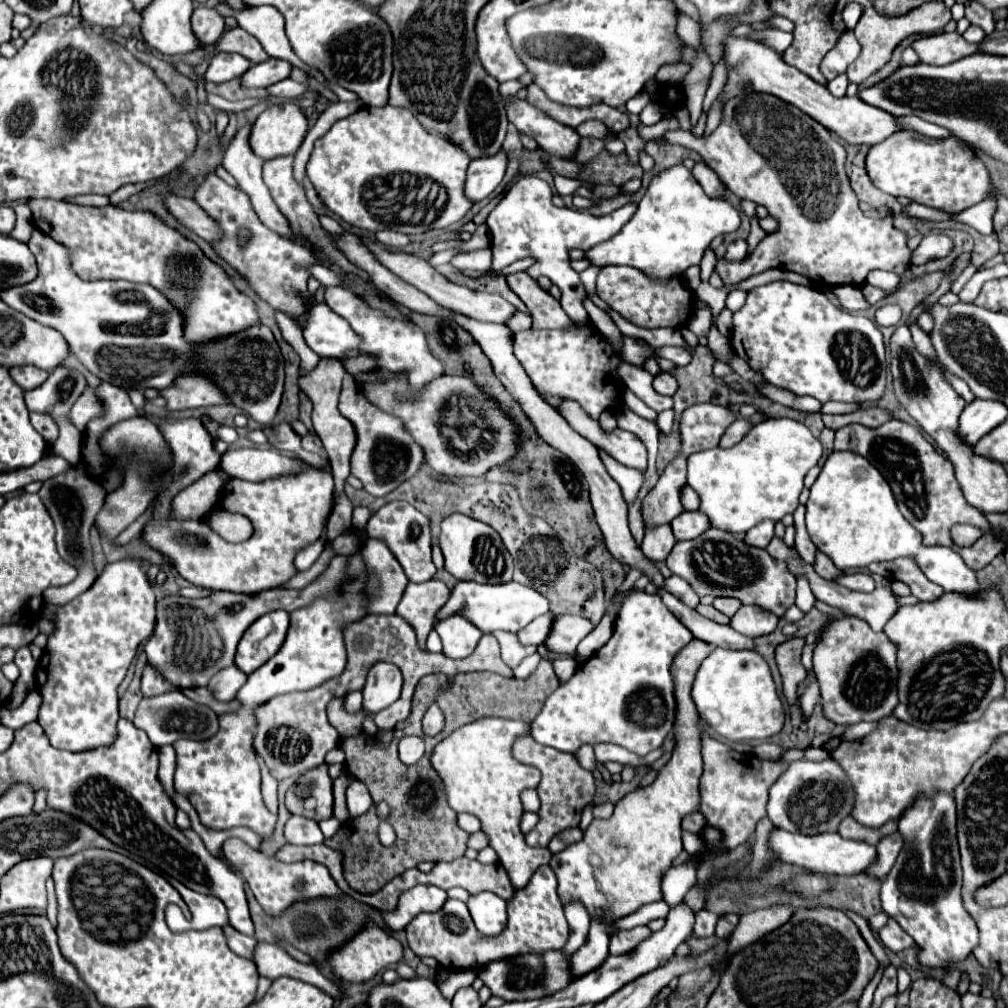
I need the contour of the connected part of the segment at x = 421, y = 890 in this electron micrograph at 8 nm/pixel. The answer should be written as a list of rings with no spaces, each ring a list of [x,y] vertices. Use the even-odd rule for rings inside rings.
[[[417,885],[413,889],[403,891],[395,911],[379,913],[379,915],[391,933],[399,933],[407,927],[411,919],[415,919],[415,915],[423,911],[439,911],[445,901],[447,901],[447,893],[443,889],[433,885]]]

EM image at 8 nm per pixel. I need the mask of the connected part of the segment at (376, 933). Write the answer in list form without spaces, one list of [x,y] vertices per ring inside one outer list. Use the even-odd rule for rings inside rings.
[[[369,921],[365,931],[361,931],[353,941],[349,941],[347,945],[343,945],[341,951],[335,951],[331,955],[331,963],[335,967],[337,979],[349,981],[349,983],[359,983],[359,981],[369,981],[379,971],[397,965],[401,961],[401,957],[403,957],[401,943],[397,939],[393,939],[385,929],[379,929],[377,925],[373,925]]]

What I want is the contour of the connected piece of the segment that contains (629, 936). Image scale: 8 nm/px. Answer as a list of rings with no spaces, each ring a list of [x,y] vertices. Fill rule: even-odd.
[[[635,927],[635,929],[629,929],[629,931],[619,931],[609,941],[609,955],[629,953],[649,935],[651,935],[649,927]]]

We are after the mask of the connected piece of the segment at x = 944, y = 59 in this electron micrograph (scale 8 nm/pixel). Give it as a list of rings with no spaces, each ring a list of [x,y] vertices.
[[[939,33],[929,37],[919,37],[911,43],[919,59],[929,65],[947,65],[971,53],[977,53],[977,45],[967,43],[959,33]]]

